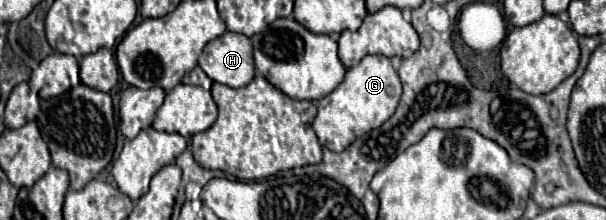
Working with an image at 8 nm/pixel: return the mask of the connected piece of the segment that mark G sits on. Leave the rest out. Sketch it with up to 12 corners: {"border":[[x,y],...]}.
{"border":[[367,55],[317,101],[313,131],[341,153],[397,109],[401,81]]}

